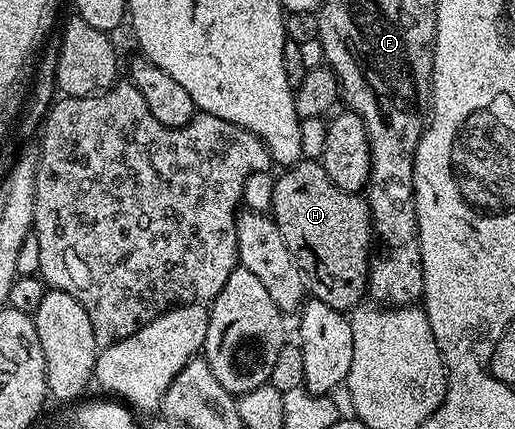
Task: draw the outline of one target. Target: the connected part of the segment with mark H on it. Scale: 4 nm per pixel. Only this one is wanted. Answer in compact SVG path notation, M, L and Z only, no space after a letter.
M300 159L299 163L284 167L280 172L283 173L275 176L273 202L269 212L281 230L281 238L285 238L285 246L289 246L293 258L307 278L310 295L316 296L321 303L331 307L328 309L339 314L354 309L362 301L359 299L366 297L369 292L367 271L371 269L373 255L371 205L360 193L338 188L325 174L323 165L318 160Z

